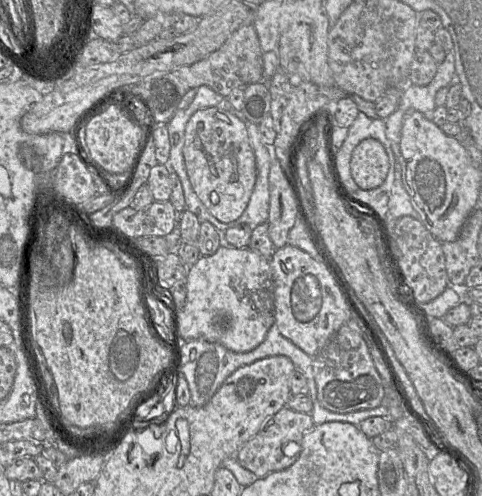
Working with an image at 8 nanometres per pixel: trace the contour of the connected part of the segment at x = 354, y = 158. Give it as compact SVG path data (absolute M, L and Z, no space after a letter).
M363 139L354 148L350 160L350 172L361 190L369 191L381 186L388 171L388 155L378 139Z

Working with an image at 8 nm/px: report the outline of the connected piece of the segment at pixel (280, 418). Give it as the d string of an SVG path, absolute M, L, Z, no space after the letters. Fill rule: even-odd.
M285 406L265 422L261 430L237 451L235 457L245 469L258 478L263 478L271 472L285 470L299 458L303 436L314 426L311 414L296 412Z

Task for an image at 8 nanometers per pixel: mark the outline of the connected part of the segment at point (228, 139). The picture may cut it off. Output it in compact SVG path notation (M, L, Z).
M218 106L197 110L185 128L183 157L192 188L209 213L222 223L238 219L256 183L256 158L245 123Z

